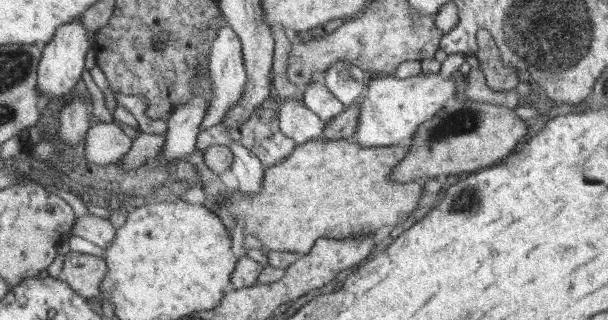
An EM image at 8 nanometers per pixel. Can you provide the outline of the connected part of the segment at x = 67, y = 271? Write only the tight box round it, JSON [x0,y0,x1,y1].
[61,251,107,299]

